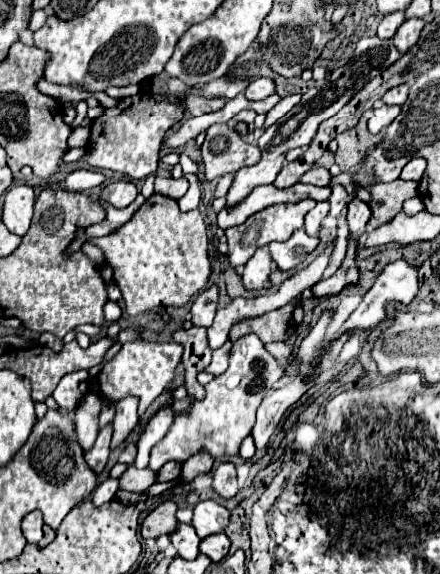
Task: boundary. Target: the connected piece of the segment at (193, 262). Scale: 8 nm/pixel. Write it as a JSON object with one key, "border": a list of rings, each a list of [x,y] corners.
{"border":[[[153,194],[145,200],[145,204],[137,210],[137,214],[119,230],[115,230],[113,234],[101,236],[101,238],[89,238],[87,242],[97,244],[103,254],[105,254],[105,262],[107,266],[113,268],[113,282],[119,286],[127,312],[129,316],[137,316],[141,312],[149,312],[159,308],[167,308],[167,306],[185,306],[193,294],[197,294],[209,274],[211,274],[211,266],[209,266],[209,258],[207,258],[207,242],[203,242],[203,238],[207,238],[207,230],[205,230],[205,222],[201,214],[193,214],[199,210],[191,210],[191,212],[181,212],[176,200],[163,196],[163,194]]]}

